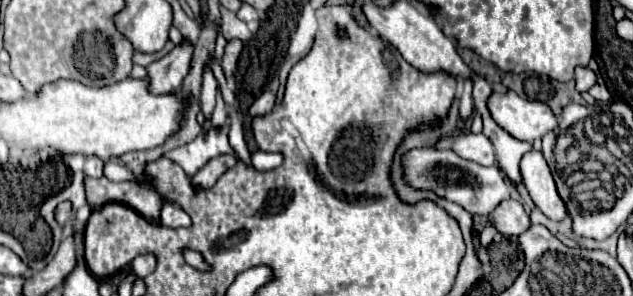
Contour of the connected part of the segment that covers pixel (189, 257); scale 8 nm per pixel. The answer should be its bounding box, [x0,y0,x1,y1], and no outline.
[182,249,212,271]

